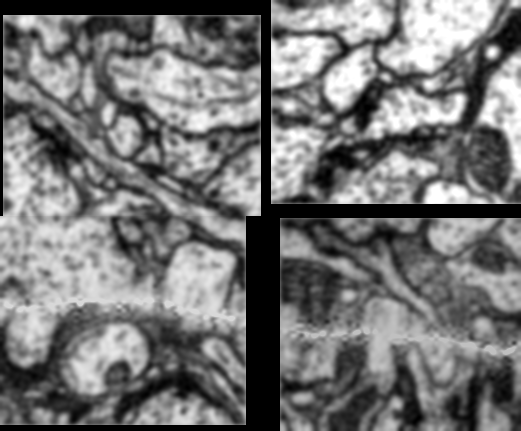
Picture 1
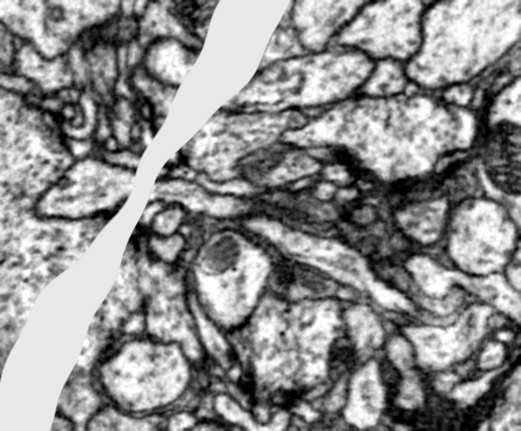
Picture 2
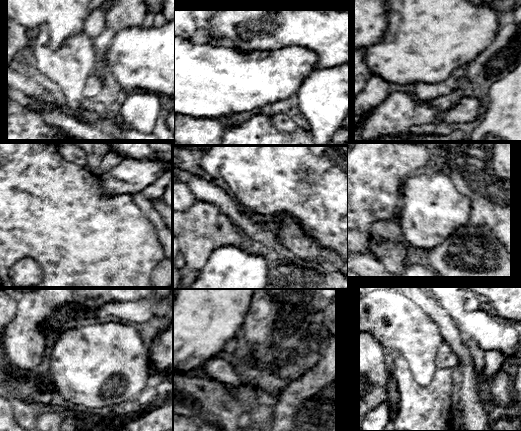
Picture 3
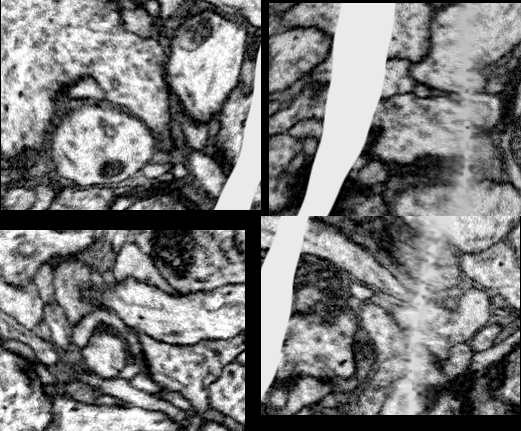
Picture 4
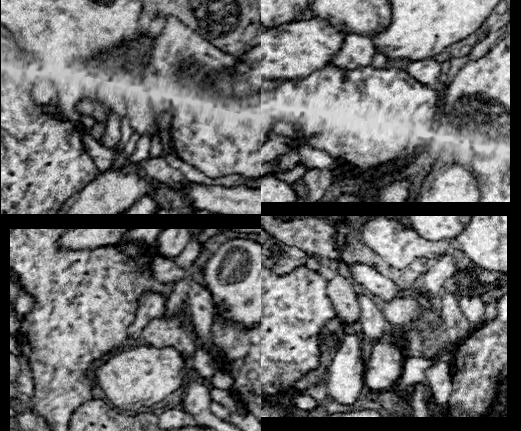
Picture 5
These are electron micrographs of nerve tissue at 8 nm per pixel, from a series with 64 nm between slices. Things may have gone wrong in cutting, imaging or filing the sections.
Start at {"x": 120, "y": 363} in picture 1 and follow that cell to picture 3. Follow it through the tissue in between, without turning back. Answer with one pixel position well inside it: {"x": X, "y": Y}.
{"x": 85, "y": 359}

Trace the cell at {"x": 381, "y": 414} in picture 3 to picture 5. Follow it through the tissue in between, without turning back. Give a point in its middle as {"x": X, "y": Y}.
{"x": 347, "y": 374}

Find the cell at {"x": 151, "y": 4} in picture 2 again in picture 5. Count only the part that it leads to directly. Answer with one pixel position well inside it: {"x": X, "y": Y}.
{"x": 220, "y": 133}

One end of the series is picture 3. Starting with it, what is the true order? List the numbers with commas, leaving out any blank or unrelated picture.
3, 1, 4, 2, 5

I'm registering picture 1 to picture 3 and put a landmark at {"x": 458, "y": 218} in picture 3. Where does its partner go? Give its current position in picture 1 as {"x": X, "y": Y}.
{"x": 478, "y": 231}

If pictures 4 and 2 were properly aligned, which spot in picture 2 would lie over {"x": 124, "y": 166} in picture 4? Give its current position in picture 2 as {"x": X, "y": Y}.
{"x": 165, "y": 391}

